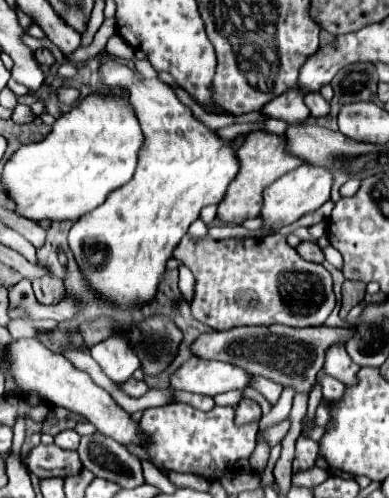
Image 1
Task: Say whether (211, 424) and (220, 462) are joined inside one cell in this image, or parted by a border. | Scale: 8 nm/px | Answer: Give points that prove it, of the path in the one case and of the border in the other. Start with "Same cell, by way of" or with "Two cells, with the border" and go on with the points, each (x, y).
Same cell, by way of (220, 449)

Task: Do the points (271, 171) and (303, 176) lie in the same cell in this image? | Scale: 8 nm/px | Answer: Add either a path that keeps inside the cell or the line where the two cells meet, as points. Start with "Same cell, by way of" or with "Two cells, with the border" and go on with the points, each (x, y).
Two cells, with the border (260, 216), (262, 204), (264, 203), (264, 190), (277, 181), (279, 177), (286, 175), (289, 171), (293, 171), (293, 169), (297, 169), (302, 164)

